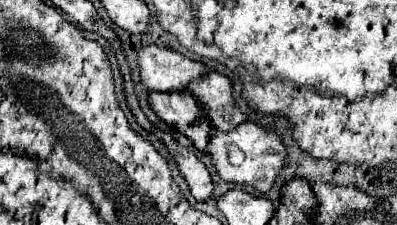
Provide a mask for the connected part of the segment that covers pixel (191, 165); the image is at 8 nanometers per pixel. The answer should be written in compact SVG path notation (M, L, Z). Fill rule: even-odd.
M155 131L155 135L159 137L159 141L163 141L163 145L167 147L167 151L173 155L179 173L185 177L191 195L197 201L205 201L211 197L213 191L213 183L211 183L211 175L207 171L207 167L185 147L181 147L169 133L163 131Z

